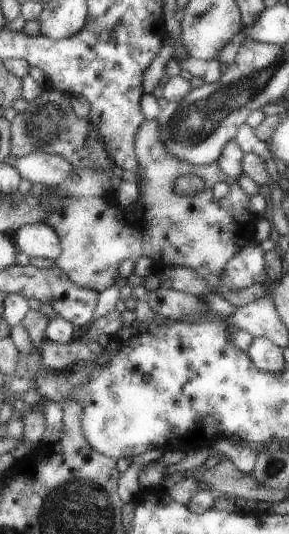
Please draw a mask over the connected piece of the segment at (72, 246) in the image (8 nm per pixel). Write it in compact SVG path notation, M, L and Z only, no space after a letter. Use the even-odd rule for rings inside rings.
M147 120L141 125L134 149L142 182L138 183L137 199L130 206L123 207L119 201L114 206L109 196L87 199L83 196L54 197L54 208L44 223L53 227L61 238L62 256L58 257L55 265L77 285L101 291L111 287L119 278L118 267L123 261L131 259L135 262L140 257L149 257L159 271L168 267L193 269L219 294L215 265L227 263L251 241L249 229L243 229L243 223L251 223L255 217L249 209L247 193L217 162L194 166L172 156L162 141L157 120ZM188 173L201 177L205 184L204 190L195 197L179 196L173 192L175 180ZM219 181L228 183L229 192L227 196L215 199L213 186Z

